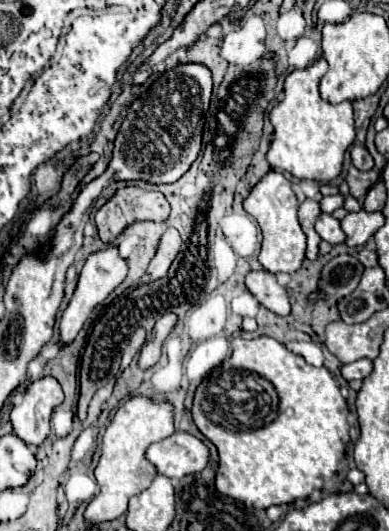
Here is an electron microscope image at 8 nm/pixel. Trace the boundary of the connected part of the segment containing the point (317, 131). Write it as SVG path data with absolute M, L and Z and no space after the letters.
M318 59L306 69L296 69L286 75L284 99L270 111L274 135L266 153L266 159L274 169L282 169L298 179L312 179L318 183L330 183L340 175L344 153L356 137L352 103L342 101L332 105L322 101L318 93L318 83L326 69L328 63Z

